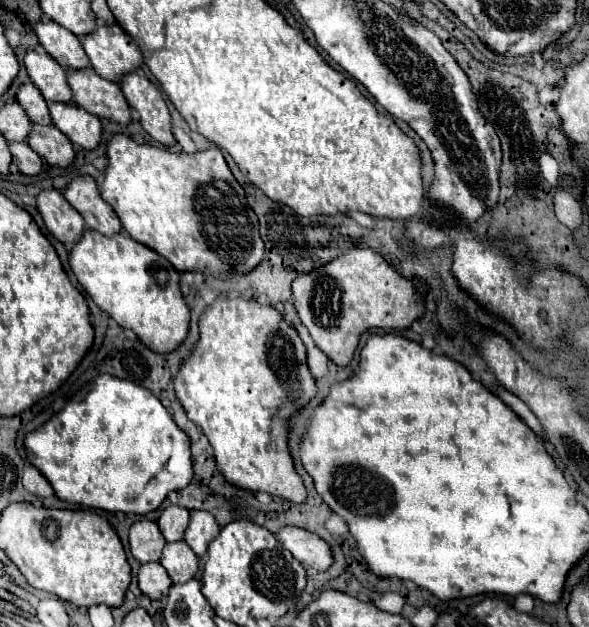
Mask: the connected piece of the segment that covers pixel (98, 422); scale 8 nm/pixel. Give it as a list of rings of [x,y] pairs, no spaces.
[[[101,374],[83,400],[71,400],[55,418],[27,434],[27,460],[49,480],[55,494],[71,504],[105,512],[147,514],[161,506],[169,492],[185,488],[193,478],[189,436],[173,422],[163,404],[143,386]]]

